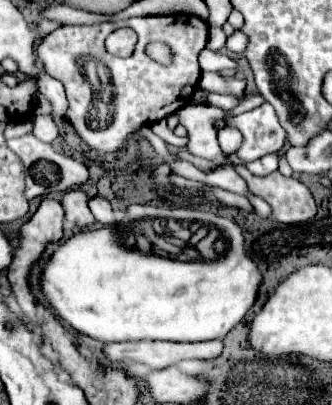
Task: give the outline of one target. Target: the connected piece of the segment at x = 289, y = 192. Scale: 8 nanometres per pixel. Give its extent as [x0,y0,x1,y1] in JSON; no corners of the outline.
[236,165,316,223]

